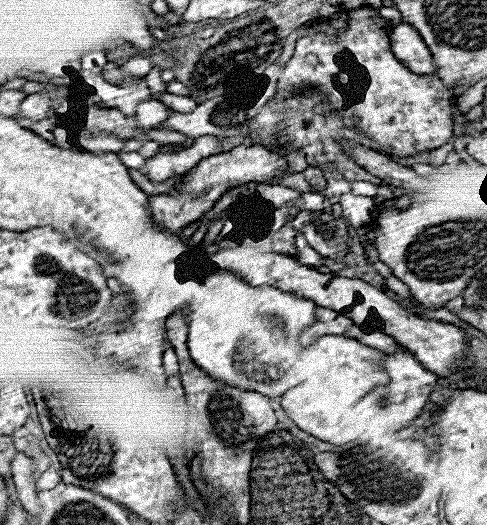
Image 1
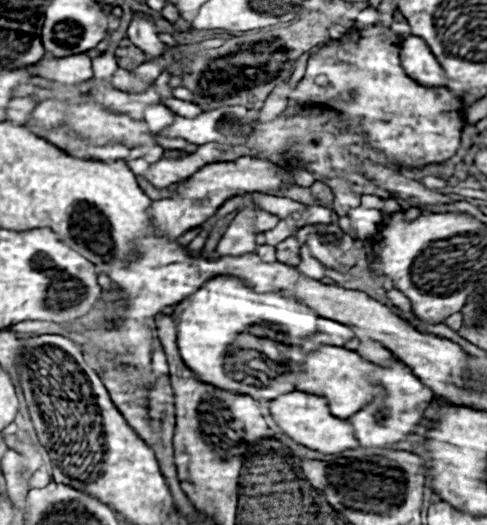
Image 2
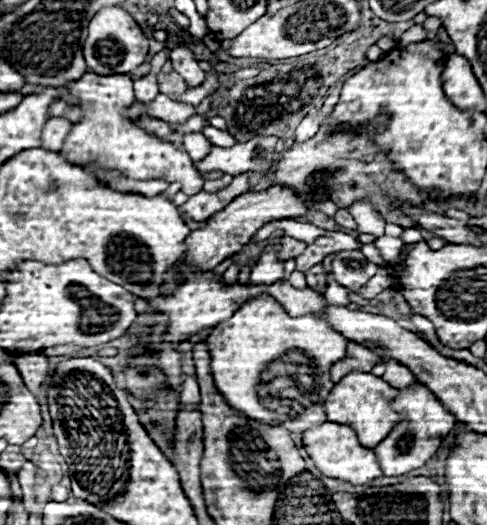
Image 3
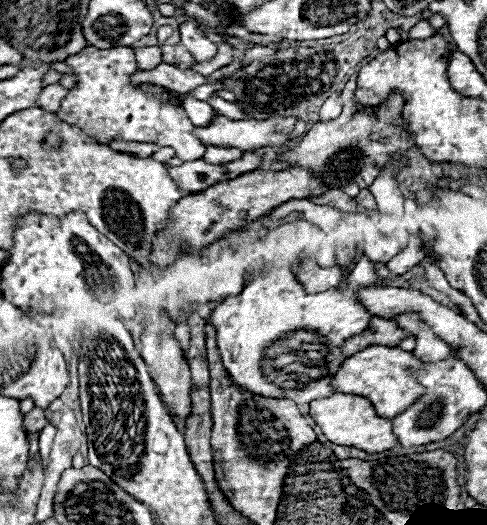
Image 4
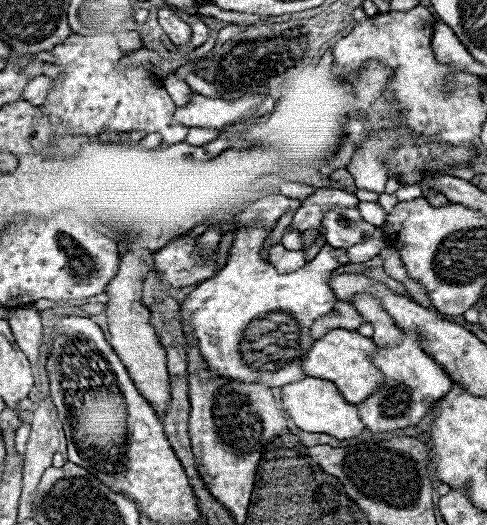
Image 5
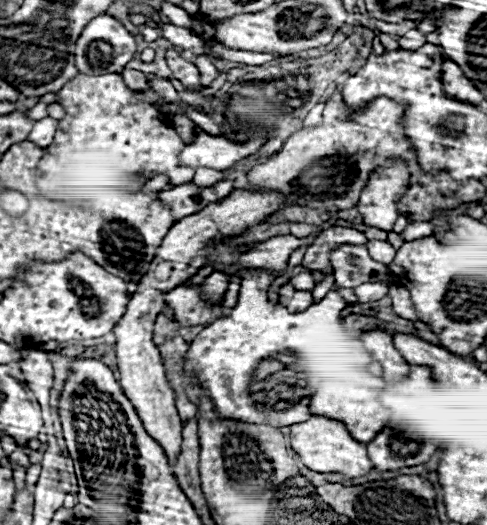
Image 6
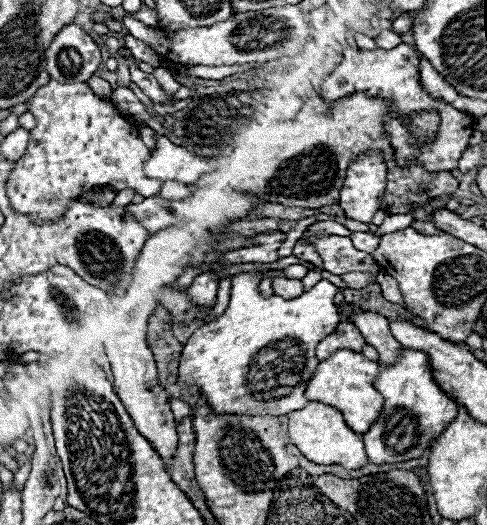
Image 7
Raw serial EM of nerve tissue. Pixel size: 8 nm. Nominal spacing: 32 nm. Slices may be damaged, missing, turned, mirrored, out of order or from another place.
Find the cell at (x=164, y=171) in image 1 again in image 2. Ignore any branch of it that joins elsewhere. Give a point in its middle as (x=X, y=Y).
(x=164, y=173)

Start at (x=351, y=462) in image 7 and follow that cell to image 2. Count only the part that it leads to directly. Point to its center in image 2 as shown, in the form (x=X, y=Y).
(x=306, y=419)

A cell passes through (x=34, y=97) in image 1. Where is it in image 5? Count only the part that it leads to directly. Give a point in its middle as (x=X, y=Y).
(x=94, y=95)

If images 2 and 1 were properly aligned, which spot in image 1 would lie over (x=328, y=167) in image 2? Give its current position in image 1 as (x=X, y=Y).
(x=319, y=151)

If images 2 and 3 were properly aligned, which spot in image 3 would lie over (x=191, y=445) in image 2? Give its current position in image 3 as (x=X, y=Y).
(x=221, y=471)

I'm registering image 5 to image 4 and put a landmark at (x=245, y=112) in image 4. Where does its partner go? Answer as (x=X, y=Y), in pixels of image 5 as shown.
(x=220, y=91)

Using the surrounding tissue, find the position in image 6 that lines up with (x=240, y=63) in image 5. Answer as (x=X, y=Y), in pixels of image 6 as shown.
(x=248, y=103)

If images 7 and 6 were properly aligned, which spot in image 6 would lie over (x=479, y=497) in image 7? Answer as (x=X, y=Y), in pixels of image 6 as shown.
(x=486, y=500)

